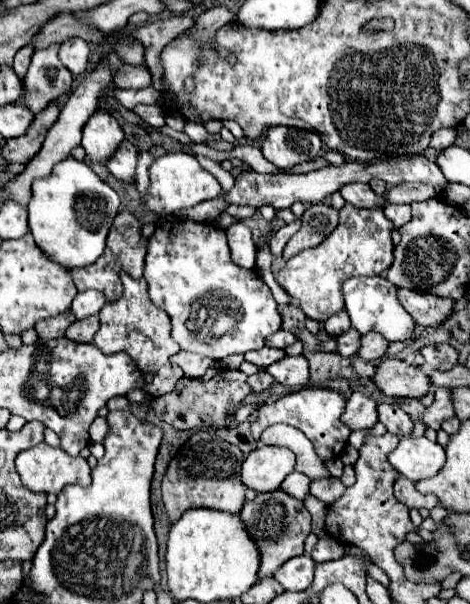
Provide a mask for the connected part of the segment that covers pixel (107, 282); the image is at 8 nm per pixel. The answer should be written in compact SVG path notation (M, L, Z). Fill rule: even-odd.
M121 211L115 217L115 221L111 225L111 231L107 235L105 253L93 265L89 265L89 267L77 267L77 269L71 271L77 289L79 291L97 289L109 301L119 299L121 293L123 293L123 283L119 279L119 273L127 271L131 277L141 277L141 273L143 273L143 259L145 259L145 247L147 247L147 239L141 239L141 225L139 225L139 221L131 213Z

